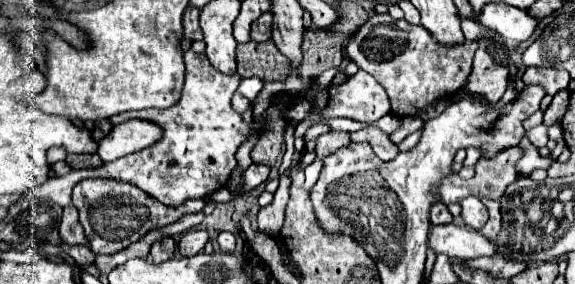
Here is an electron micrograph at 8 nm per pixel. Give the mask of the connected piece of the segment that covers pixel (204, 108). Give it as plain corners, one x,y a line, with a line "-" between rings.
193,50
185,52
185,84
181,98
165,108
165,110
135,110
117,114
111,118
113,124
125,122
131,118
143,118
149,122
159,124
165,134
155,144
149,146
137,154
129,154
125,158
119,158
115,162
107,162
101,168
93,170
71,170
69,174
57,178
49,178
45,184
33,188
29,192
31,198
47,200
59,206
71,204
71,190
75,184
83,178
115,178
123,182
131,182
151,194
155,200
169,204
169,206
181,206
189,198
205,198
211,192
227,186
231,170
237,166
235,152
241,146
241,142
247,140
251,126
241,120
241,114
237,114
231,108
231,96
235,94
239,86
241,76
233,74
221,74
217,72
205,54
195,54

